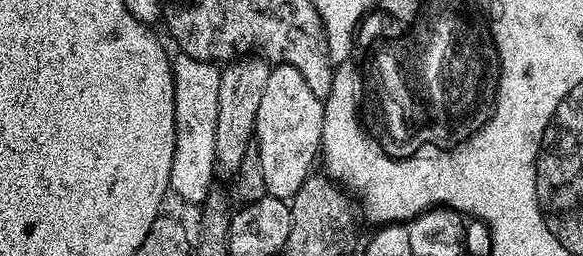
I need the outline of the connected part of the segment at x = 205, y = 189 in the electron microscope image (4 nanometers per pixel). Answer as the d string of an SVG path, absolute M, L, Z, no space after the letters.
M182 52L177 56L172 59L171 67L174 78L175 142L170 189L183 201L199 206L210 194L213 174L217 172L217 103L222 71L216 63L199 61Z

